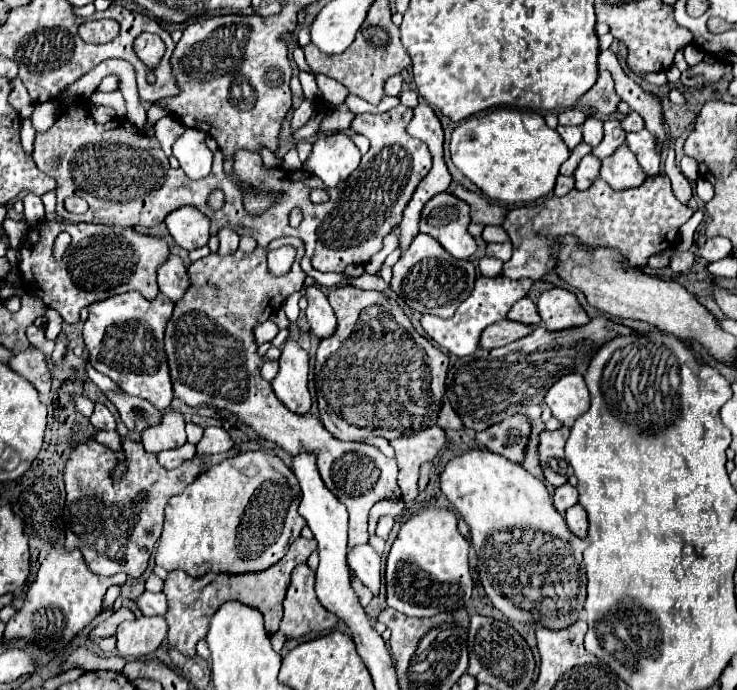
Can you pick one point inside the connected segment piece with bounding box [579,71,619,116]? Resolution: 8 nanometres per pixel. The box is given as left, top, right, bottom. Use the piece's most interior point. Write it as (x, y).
(601, 97)

